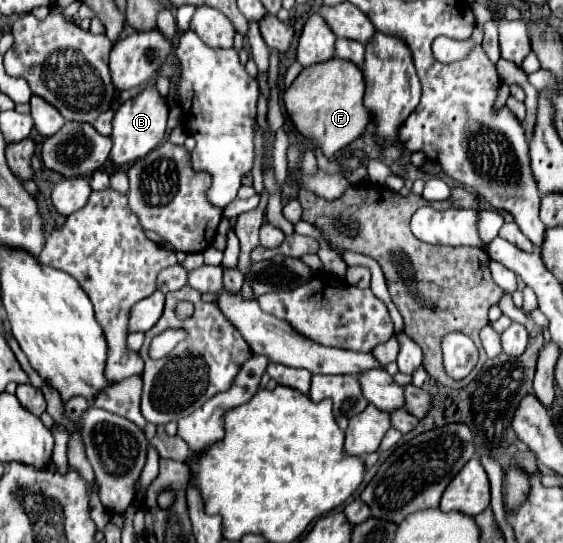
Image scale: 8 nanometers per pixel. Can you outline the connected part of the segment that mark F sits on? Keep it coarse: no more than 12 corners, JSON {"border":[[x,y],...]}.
{"border":[[334,56],[304,68],[282,98],[330,158],[372,124],[366,80]]}

